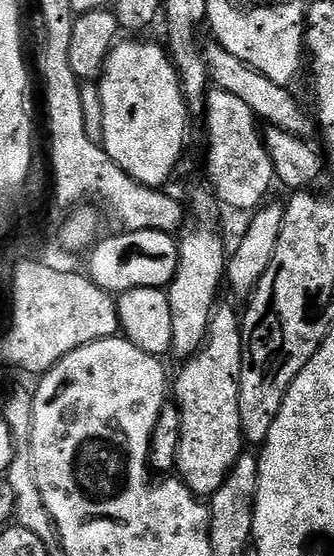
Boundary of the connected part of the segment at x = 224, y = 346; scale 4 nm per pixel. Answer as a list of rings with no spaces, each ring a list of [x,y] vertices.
[[[221,304],[212,315],[208,340],[195,356],[183,362],[184,370],[174,381],[174,401],[180,406],[182,414],[182,443],[178,447],[175,472],[179,480],[201,499],[211,498],[213,493],[219,491],[246,449],[240,414],[243,362],[241,314]]]

